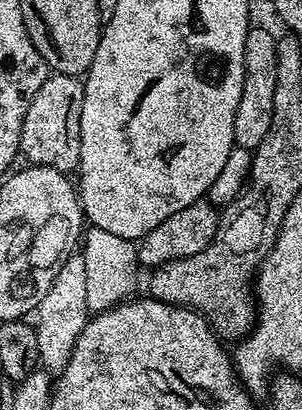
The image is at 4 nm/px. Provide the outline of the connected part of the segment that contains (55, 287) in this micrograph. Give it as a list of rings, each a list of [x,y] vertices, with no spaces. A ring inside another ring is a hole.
[[[82,254],[74,255],[67,255],[58,265],[56,278],[52,278],[52,286],[48,289],[48,294],[44,294],[40,306],[36,309],[38,321],[34,320],[32,324],[38,347],[37,363],[51,374],[55,374],[62,364],[66,363],[67,358],[72,358],[76,338],[80,338],[92,312],[92,305],[87,299],[85,258]]]

